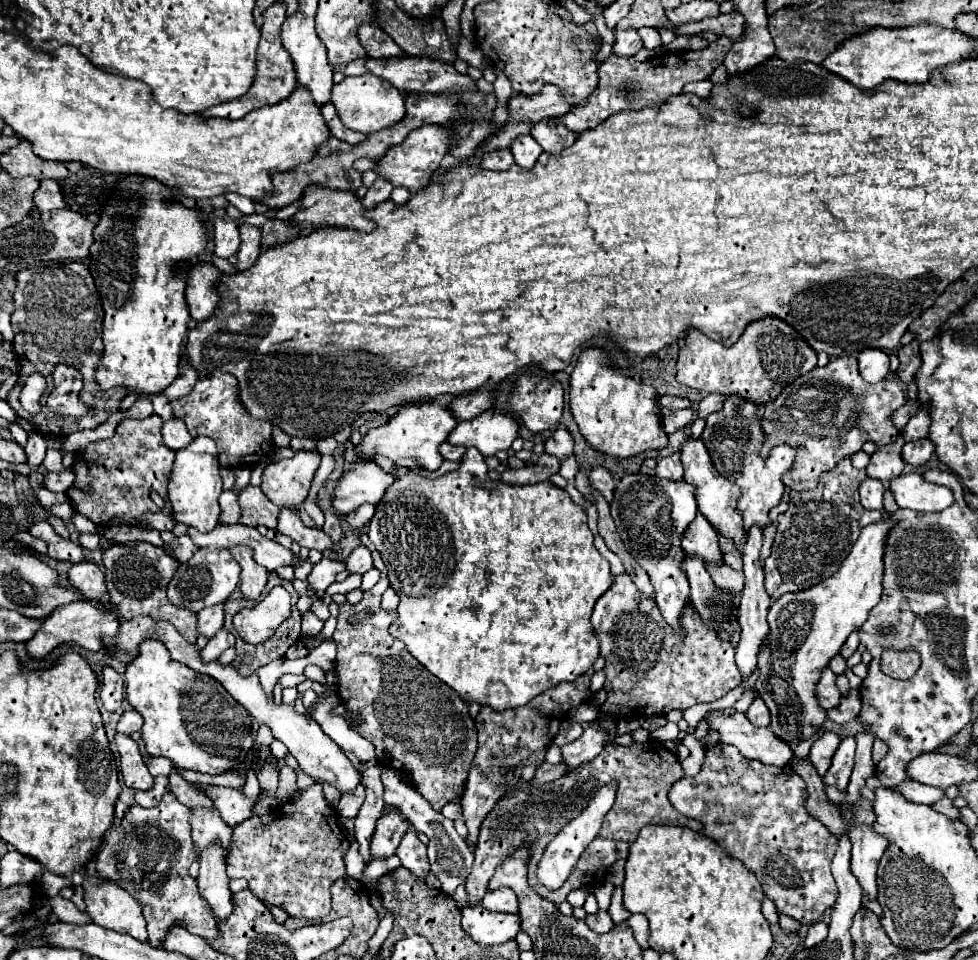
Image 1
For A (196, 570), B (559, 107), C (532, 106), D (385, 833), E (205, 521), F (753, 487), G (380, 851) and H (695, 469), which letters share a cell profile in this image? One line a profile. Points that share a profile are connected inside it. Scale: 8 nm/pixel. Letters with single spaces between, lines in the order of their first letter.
A
B C
D G
E
F
H

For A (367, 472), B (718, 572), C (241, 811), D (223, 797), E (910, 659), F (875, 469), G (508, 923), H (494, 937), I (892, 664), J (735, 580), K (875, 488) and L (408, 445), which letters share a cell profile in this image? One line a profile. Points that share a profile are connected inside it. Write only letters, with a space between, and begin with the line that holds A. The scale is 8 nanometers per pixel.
A
B J
C D
E I
F
G H
K
L

